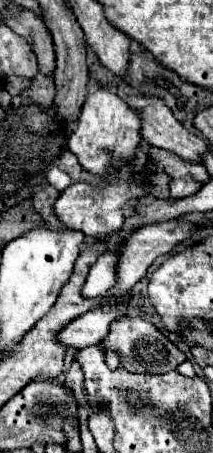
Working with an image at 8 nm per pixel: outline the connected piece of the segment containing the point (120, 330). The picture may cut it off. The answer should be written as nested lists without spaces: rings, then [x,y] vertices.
[[[122,315],[116,321],[112,321],[108,335],[100,343],[102,351],[114,351],[120,359],[120,367],[130,373],[144,373],[144,375],[160,375],[176,369],[182,361],[186,361],[184,353],[150,321],[144,321],[140,317],[128,317]]]

